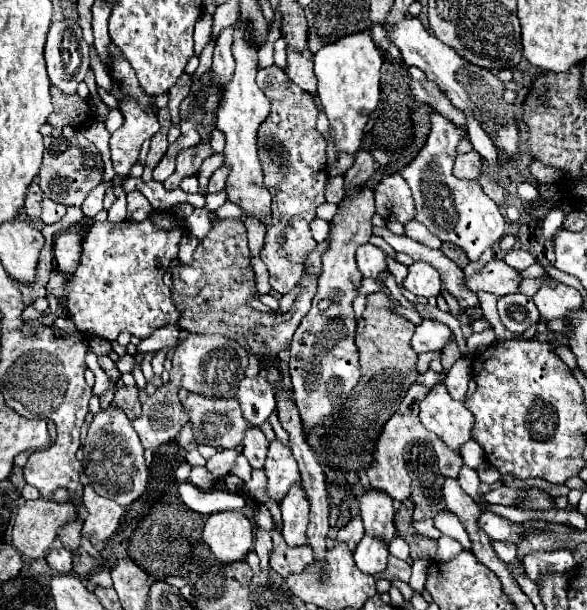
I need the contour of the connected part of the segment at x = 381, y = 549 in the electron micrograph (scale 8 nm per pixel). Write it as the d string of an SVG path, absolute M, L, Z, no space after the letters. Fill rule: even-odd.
M366 534L354 550L356 566L366 574L382 572L386 568L386 558L388 558L388 544L380 540L380 536Z

